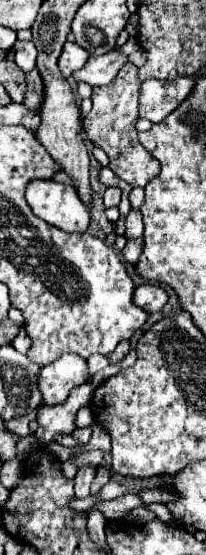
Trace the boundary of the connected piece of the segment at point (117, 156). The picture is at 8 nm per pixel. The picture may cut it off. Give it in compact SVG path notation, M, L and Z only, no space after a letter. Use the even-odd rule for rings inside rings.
M126 63L116 79L104 87L94 87L92 91L92 111L84 115L84 129L86 135L92 143L100 145L110 163L108 167L128 185L132 187L144 187L148 181L152 181L160 173L160 163L156 157L152 157L142 143L138 141L138 131L136 131L136 121L138 121L138 91L140 91L140 81L136 77L138 67L134 63Z

